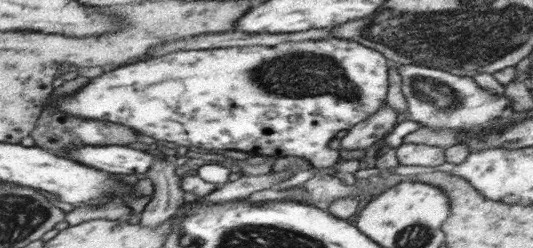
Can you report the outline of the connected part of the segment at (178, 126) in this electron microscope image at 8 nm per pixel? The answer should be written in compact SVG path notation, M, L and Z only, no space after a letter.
M326 38L326 40L302 40L302 42L282 42L280 46L244 46L244 48L218 48L218 50L182 50L168 54L164 58L152 58L138 64L130 64L128 68L118 68L114 72L106 72L98 78L94 78L88 86L84 86L82 92L76 92L70 98L60 98L54 106L60 108L66 114L80 116L80 118L98 118L98 120L110 120L116 124L130 126L146 136L152 136L156 140L168 140L182 146L202 146L210 150L240 150L256 156L300 156L306 158L309 164L315 168L326 168L338 161L338 152L326 148L326 144L334 138L336 132L348 130L351 126L372 116L384 105L386 97L386 60L382 54L370 48L364 48L360 43L338 40L338 38Z

